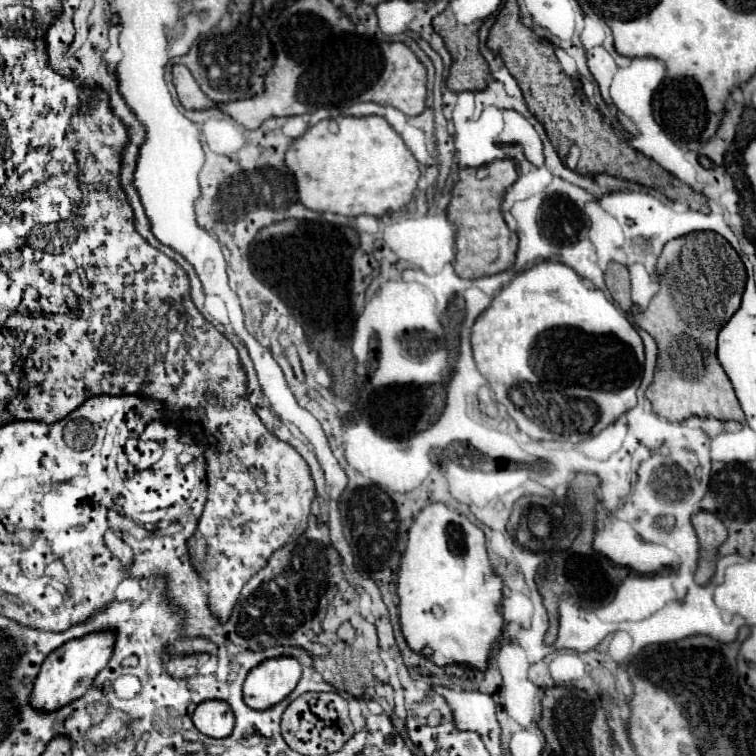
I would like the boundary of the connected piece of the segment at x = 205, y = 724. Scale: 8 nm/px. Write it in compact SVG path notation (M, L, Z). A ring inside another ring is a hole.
M203 701L193 713L193 723L201 733L223 739L229 737L229 733L233 731L235 717L225 701Z

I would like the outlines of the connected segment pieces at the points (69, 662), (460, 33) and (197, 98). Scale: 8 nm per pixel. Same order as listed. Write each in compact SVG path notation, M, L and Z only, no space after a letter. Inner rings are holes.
M105 629L105 631L87 633L85 637L77 637L57 647L53 653L49 653L49 657L41 665L41 671L35 679L35 687L31 693L31 705L37 709L51 711L79 699L93 685L97 673L109 663L113 645L115 645L115 631Z
M437 15L433 27L447 41L449 51L453 53L451 75L447 87L451 91L483 91L487 87L489 65L479 53L479 25L459 25L453 15ZM477 35L477 47L475 47Z
M185 65L173 67L173 83L177 87L179 101L185 109L209 109L211 107L211 99L201 91L195 77Z

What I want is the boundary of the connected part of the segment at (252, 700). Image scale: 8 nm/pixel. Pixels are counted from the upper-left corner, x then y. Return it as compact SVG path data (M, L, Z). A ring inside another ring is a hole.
M291 655L271 657L255 665L245 683L243 699L251 709L269 709L283 701L299 683L301 665Z

